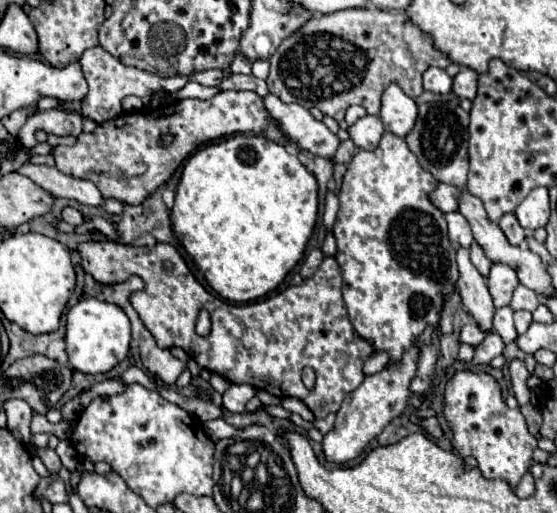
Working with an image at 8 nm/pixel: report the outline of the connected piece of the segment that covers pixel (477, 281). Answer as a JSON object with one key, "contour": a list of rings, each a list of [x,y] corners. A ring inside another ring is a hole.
{"contour":[[[467,248],[457,250],[457,264],[459,264],[459,272],[461,272],[461,278],[459,278],[457,286],[459,286],[461,300],[463,300],[463,308],[475,320],[479,330],[489,334],[489,332],[493,332],[495,306],[493,306],[491,294],[487,290],[485,278],[471,264]]]}

